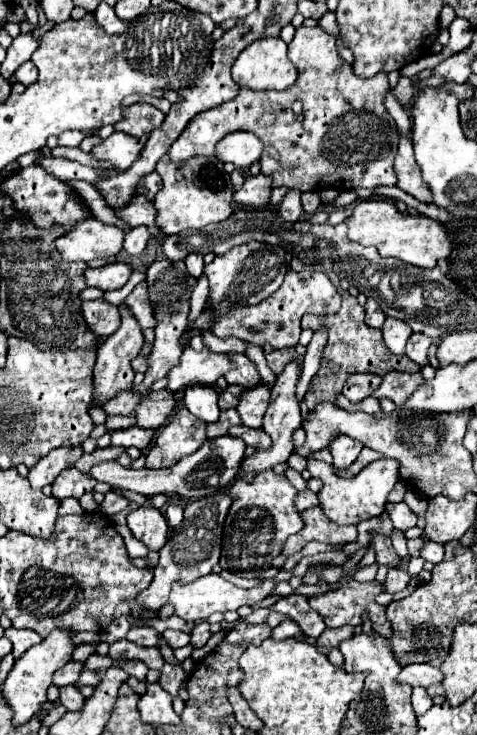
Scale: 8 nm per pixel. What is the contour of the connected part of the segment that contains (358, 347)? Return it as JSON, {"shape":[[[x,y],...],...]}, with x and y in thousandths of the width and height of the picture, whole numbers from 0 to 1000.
{"shape":[[[719,395],[719,416],[706,427],[690,427],[690,430],[644,427],[631,435],[631,444],[652,446],[652,449],[686,446],[686,454],[690,454],[673,501],[652,520],[656,522],[652,533],[644,536],[644,552],[648,555],[656,555],[656,550],[665,544],[702,547],[702,536],[715,533],[723,517],[740,506],[778,506],[778,509],[790,509],[790,512],[807,512],[811,506],[824,506],[824,503],[828,506],[857,506],[857,509],[870,509],[870,506],[883,503],[883,498],[862,493],[849,482],[828,484],[824,479],[816,479],[816,473],[807,473],[799,449],[782,449],[765,441],[765,419],[748,411],[748,405],[740,405],[723,395]]]}

